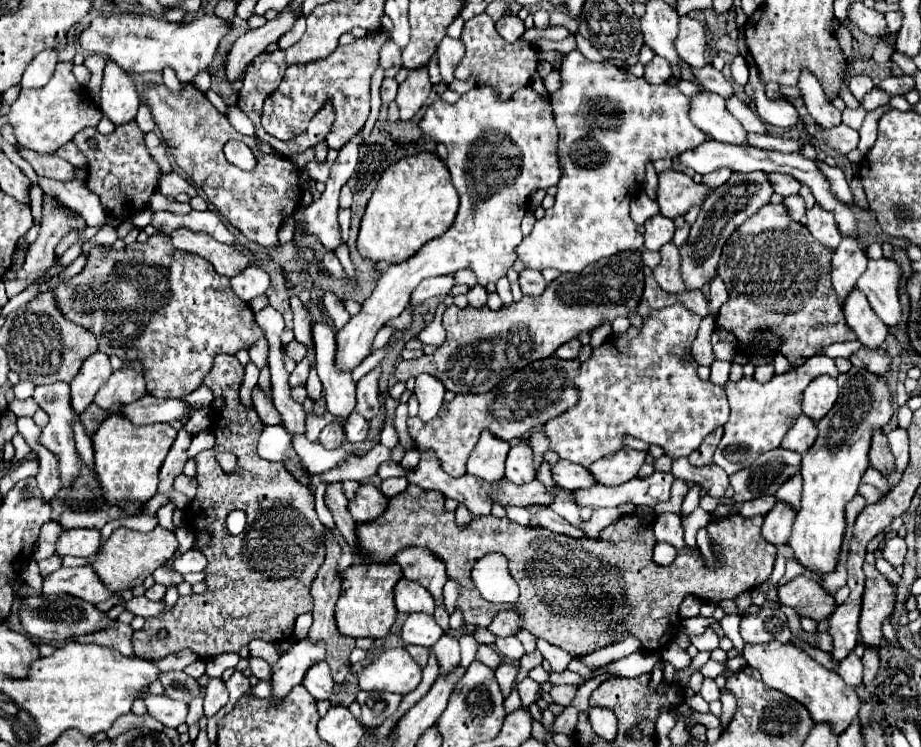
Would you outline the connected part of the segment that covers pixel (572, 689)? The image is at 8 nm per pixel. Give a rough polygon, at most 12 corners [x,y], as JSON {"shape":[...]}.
{"shape":[[553,685],[549,695],[553,703],[567,707],[578,687]]}

